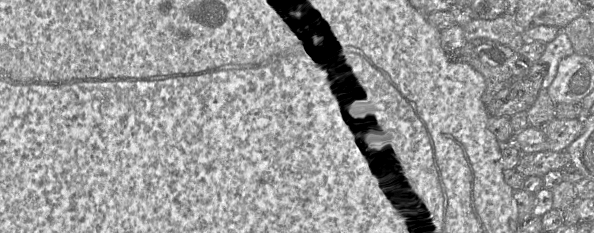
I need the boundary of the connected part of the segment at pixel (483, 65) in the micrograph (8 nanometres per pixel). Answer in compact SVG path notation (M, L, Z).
M473 39L454 51L448 58L457 63L466 63L479 72L485 80L482 101L491 117L511 117L526 112L535 102L546 74L545 65L529 62L518 50L488 39Z

